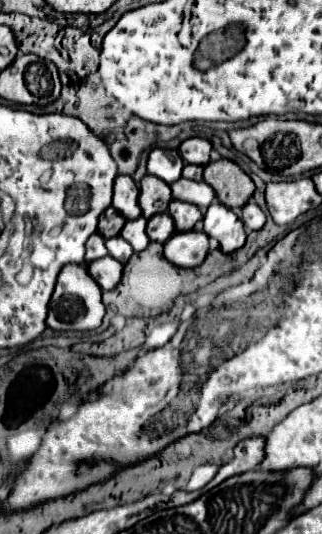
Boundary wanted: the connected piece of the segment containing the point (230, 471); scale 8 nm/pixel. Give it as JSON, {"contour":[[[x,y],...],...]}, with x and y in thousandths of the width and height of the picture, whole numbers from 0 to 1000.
{"contour":[[[780,818],[780,822],[748,826],[724,845],[730,856],[680,878],[668,897],[643,912],[630,912],[624,923],[630,919],[655,919],[661,912],[674,912],[686,901],[699,901],[711,893],[730,893],[730,890],[748,890],[748,886],[798,878],[798,871],[811,867],[811,856],[817,856],[817,830],[823,830],[817,818]]]}

